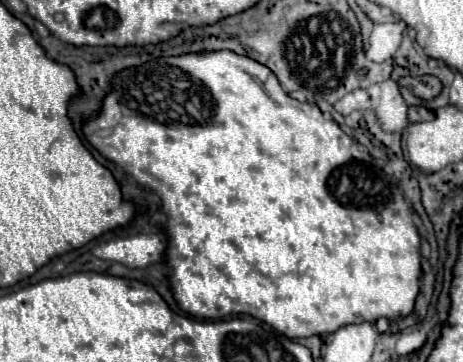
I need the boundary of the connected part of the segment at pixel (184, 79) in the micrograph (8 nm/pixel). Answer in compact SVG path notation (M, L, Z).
M229 49L159 57L139 67L127 67L113 75L111 91L103 97L101 111L83 123L83 135L105 159L123 167L137 185L149 187L161 197L161 211L167 215L167 221L161 225L165 233L163 259L171 267L171 293L185 313L199 319L245 313L271 325L289 339L299 339L331 335L343 325L377 321L379 317L399 319L413 311L421 277L421 241L411 219L411 207L405 203L397 181L379 179L379 171L367 149L343 133L335 121L325 119L315 103L301 103L289 97L269 67Z

